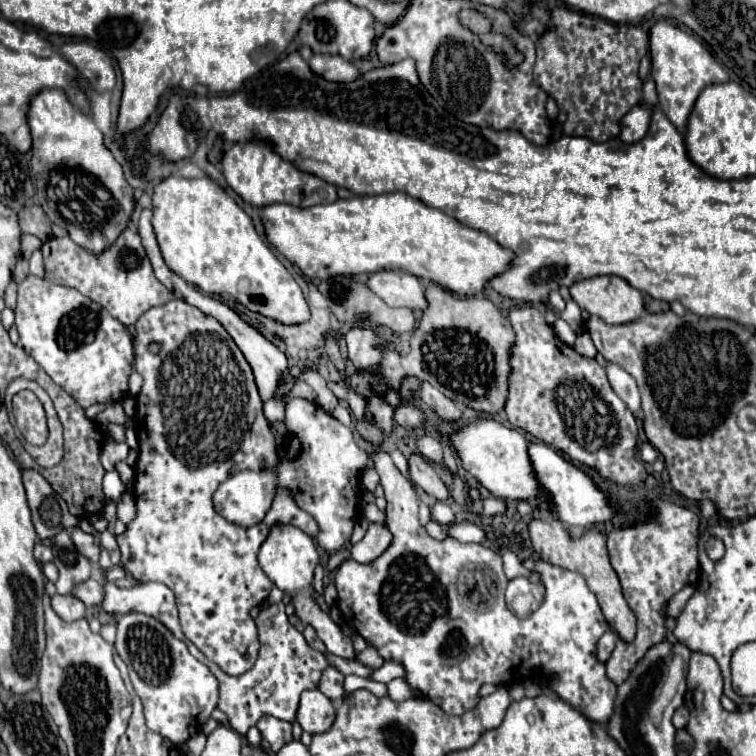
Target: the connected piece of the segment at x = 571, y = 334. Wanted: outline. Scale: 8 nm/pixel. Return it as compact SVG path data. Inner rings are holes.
M557 319L557 325L555 327L559 327L559 339L563 343L567 343L567 345L573 347L573 343L575 343L575 331L565 321L561 321L561 319Z

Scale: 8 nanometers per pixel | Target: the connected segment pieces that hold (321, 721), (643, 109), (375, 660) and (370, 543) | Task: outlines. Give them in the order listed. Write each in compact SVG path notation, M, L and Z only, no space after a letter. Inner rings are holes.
M319 689L303 691L299 711L297 711L297 723L303 731L315 735L325 733L335 721L335 707L331 699L327 699Z
M639 103L637 107L633 107L621 123L621 141L623 143L637 143L643 139L643 135L647 133L649 127L649 119L651 119L651 109L643 103Z
M367 647L365 651L361 651L359 655L355 655L355 659L369 669L379 669L383 665L383 659L377 655L377 651L373 647Z
M369 523L365 537L353 545L351 555L359 563L375 561L391 543L391 533L383 523Z

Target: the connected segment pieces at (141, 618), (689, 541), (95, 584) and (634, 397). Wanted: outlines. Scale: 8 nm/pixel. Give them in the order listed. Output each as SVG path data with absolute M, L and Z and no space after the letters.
M127 613L117 621L117 641L115 641L115 651L119 657L125 661L129 669L131 683L143 703L145 709L145 719L147 727L175 745L185 743L191 735L199 733L203 723L211 717L211 711L217 707L219 691L217 691L217 679L211 675L209 667L199 663L187 649L187 645L179 639L173 637L173 633L157 619L143 615L143 613Z
M655 499L651 501L651 507L655 511L655 517L647 519L647 521L641 521L641 523L635 523L633 527L621 527L621 529L613 529L609 535L607 535L607 551L609 551L609 561L615 569L615 573L619 575L619 581L621 581L621 587L623 587L623 595L629 603L629 607L633 609L635 617L637 617L637 637L635 641L631 643L625 643L623 639L617 639L617 647L611 655L611 659L607 661L607 677L619 685L627 679L627 675L635 669L637 661L643 659L643 655L647 653L649 647L665 641L665 635L667 635L667 629L665 629L665 607L667 607L667 601L677 593L681 591L687 583L689 583L689 573L693 569L699 567L699 561L697 561L697 543L699 543L699 517L695 513L691 513L689 509L685 507L679 507L675 503L669 503L669 501L661 501L661 499Z
M87 579L85 583L77 583L71 595L81 599L85 605L99 605L103 601L103 585L95 579Z
M607 363L605 365L605 373L607 379L613 387L613 391L625 401L625 405L639 417L643 419L643 411L641 411L641 397L639 397L639 389L635 379L631 379L631 375L627 375L627 371L623 371L619 365L615 363Z

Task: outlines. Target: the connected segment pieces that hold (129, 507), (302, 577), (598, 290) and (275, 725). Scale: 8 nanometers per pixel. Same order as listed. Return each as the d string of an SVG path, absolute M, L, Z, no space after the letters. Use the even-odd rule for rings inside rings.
M129 493L121 497L121 503L117 505L117 521L115 521L115 535L121 535L127 529L127 523L135 517L135 503Z
M273 525L259 549L259 565L273 581L273 585L279 587L283 593L295 593L303 587L309 587L317 563L319 563L319 553L315 549L313 539L295 525Z
M617 275L591 277L569 287L573 301L605 323L629 323L643 313L643 295Z
M263 717L257 723L257 729L261 733L261 737L271 745L271 751L279 751L283 747L283 743L289 743L291 737L291 723L283 723L281 719L275 717Z

